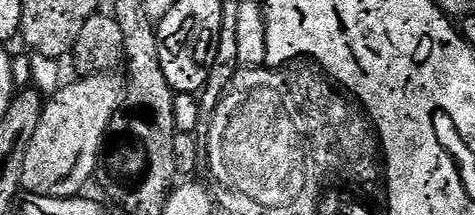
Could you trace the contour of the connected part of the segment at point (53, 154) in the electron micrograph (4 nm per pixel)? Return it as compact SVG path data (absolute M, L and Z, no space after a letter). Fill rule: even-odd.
M119 74L89 75L77 83L65 82L45 102L42 121L34 129L26 161L22 161L21 188L27 194L71 199L79 196L88 182L93 182L102 158L108 126L124 105L126 83Z

